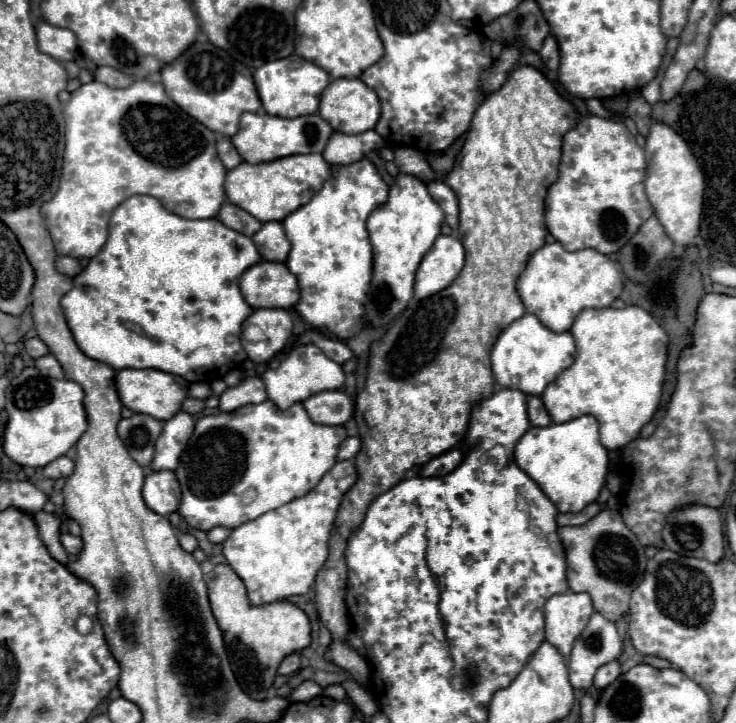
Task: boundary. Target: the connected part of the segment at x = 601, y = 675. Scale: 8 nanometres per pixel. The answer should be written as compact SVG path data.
M612 662L612 664L604 664L598 668L596 676L594 676L594 686L596 688L606 688L608 684L612 684L616 678L620 676L620 664Z

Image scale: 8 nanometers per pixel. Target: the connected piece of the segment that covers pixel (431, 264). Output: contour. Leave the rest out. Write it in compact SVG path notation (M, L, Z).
M438 236L432 248L422 258L416 282L414 298L424 300L452 284L464 266L464 246L456 236Z

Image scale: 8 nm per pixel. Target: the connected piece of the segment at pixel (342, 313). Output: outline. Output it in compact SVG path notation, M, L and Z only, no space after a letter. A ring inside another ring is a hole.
M362 158L358 162L346 166L332 166L332 176L324 182L322 190L292 216L288 216L282 226L292 244L286 266L298 278L300 286L300 302L296 304L298 314L316 328L328 328L332 334L340 338L350 338L360 332L360 308L364 308L364 296L368 292L368 280L372 276L372 246L366 230L368 216L386 204L388 200L388 184L384 182L380 170L374 166L370 158Z

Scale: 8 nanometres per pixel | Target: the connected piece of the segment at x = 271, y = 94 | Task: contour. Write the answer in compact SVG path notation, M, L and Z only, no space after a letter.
M292 54L284 60L274 60L264 66L260 66L254 72L254 82L260 94L260 100L264 104L264 110L272 116L284 116L284 118L296 118L304 114L318 112L320 96L324 88L330 84L330 76L316 64Z

